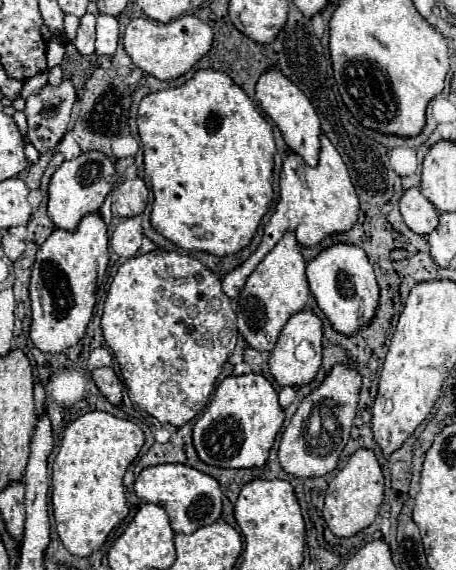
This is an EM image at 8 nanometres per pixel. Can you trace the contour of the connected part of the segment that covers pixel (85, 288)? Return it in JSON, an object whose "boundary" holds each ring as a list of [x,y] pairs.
{"boundary":[[[83,216],[75,232],[53,230],[39,246],[29,282],[31,298],[31,330],[29,338],[41,352],[57,354],[75,346],[87,330],[95,306],[95,286],[98,274],[105,274],[110,259],[107,226],[101,216]]]}

